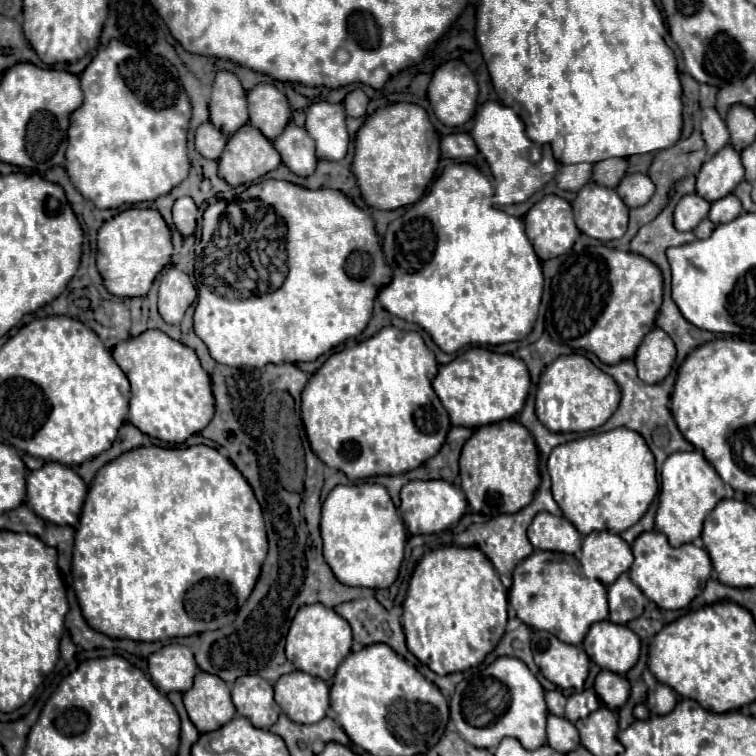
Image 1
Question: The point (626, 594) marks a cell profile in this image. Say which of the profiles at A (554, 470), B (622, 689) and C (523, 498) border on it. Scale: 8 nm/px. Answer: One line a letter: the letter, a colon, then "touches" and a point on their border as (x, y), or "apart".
A: apart
B: apart
C: apart

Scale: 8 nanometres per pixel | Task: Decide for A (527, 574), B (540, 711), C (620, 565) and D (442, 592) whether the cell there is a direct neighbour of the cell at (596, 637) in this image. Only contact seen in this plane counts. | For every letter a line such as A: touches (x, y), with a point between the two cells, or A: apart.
A: touches (591, 625)
B: apart
C: apart
D: apart

